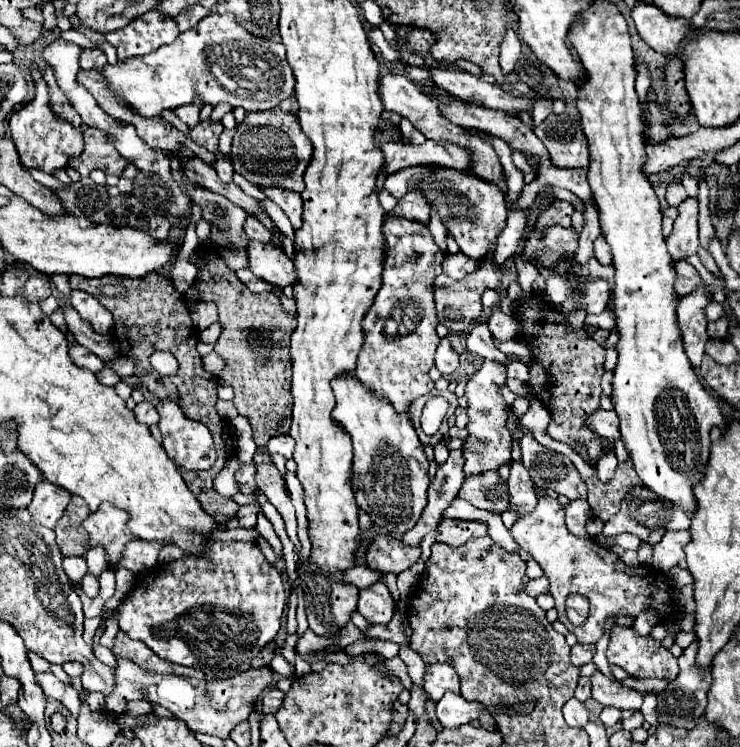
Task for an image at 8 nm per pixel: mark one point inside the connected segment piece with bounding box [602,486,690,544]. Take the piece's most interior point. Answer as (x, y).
(642, 514)

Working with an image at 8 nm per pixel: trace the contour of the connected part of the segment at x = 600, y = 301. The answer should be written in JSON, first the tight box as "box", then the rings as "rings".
{"box":[558,280,610,314],"rings":[[[598,280],[584,288],[584,296],[574,298],[570,302],[562,302],[558,308],[564,312],[582,308],[588,314],[600,314],[608,306],[608,298],[610,298],[610,284],[606,280]]]}

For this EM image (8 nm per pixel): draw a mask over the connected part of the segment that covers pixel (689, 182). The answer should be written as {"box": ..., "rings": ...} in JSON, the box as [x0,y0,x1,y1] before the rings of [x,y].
{"box":[681,173,698,198],"rings":[[[684,173],[681,177],[682,185],[684,186],[688,196],[698,198],[698,181],[691,175]]]}

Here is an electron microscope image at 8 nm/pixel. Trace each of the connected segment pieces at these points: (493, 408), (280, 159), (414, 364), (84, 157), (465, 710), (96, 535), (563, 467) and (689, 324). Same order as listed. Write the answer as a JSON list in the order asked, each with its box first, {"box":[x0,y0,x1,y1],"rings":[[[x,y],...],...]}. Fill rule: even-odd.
[{"box":[462,360,512,474],"rings":[[[484,360],[482,368],[468,380],[466,384],[466,400],[468,400],[468,436],[462,440],[464,450],[464,474],[484,474],[488,470],[498,470],[504,464],[510,464],[512,452],[512,438],[506,428],[506,416],[510,404],[500,396],[498,386],[506,380],[506,368],[500,362]]]},{"box":[232,96,312,192],"rings":[[[296,96],[282,100],[276,108],[264,112],[248,112],[244,122],[238,124],[232,140],[232,162],[240,174],[258,170],[262,186],[280,186],[292,192],[304,190],[302,174],[308,168],[312,156],[312,144],[302,134],[296,118]],[[262,162],[262,164],[260,164]],[[264,170],[264,172],[262,172]]]},{"box":[356,216,444,414],"rings":[[[388,216],[384,220],[382,288],[362,322],[366,340],[358,356],[356,378],[378,398],[392,402],[400,414],[404,414],[416,398],[434,388],[428,372],[434,366],[440,336],[436,332],[438,318],[432,284],[434,278],[442,274],[442,260],[444,256],[426,226],[406,218]]]},{"box":[70,130,128,176],"rings":[[[88,130],[84,132],[84,152],[80,154],[80,158],[72,158],[70,166],[76,168],[82,176],[88,176],[88,172],[94,168],[120,176],[126,164],[128,162],[114,150],[114,146],[108,144],[102,130]]]},{"box":[436,692,480,728],"rings":[[[448,692],[436,704],[436,718],[444,728],[458,728],[460,724],[468,724],[470,718],[478,718],[480,708],[478,702],[468,702],[462,696]]]},{"box":[82,504,134,568],"rings":[[[102,504],[82,522],[84,530],[88,532],[90,546],[102,544],[106,548],[106,562],[110,568],[116,566],[124,546],[134,540],[132,532],[126,528],[126,522],[128,512],[118,510],[112,504]]]},{"box":[520,432,586,500],"rings":[[[530,432],[524,434],[520,448],[522,464],[530,472],[534,486],[552,488],[568,500],[586,500],[586,484],[564,454],[538,444]]]},{"box":[678,288,712,368],"rings":[[[698,288],[696,292],[680,298],[678,304],[678,326],[682,332],[682,342],[684,342],[684,352],[694,368],[700,366],[704,346],[708,342],[706,334],[706,316],[704,316],[704,306],[712,298],[704,294],[704,288]]]}]

